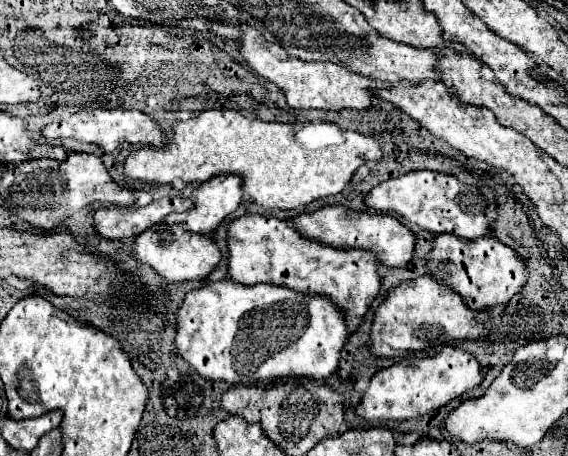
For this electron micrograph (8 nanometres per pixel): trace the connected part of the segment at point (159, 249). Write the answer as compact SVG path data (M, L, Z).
M158 223L146 229L146 233L136 237L134 251L142 263L154 267L162 277L166 277L172 283L188 279L206 279L220 265L222 259L220 247L210 235L184 231L178 223Z

